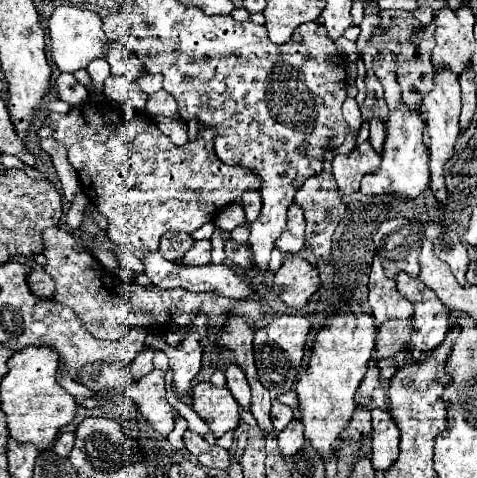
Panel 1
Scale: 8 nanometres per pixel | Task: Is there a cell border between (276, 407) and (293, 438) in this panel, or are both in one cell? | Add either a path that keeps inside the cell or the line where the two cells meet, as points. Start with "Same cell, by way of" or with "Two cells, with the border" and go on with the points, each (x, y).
Two cells, with the border (278, 433), (282, 432), (287, 427), (287, 424), (290, 424), (291, 420), (293, 420), (293, 418), (296, 415)

